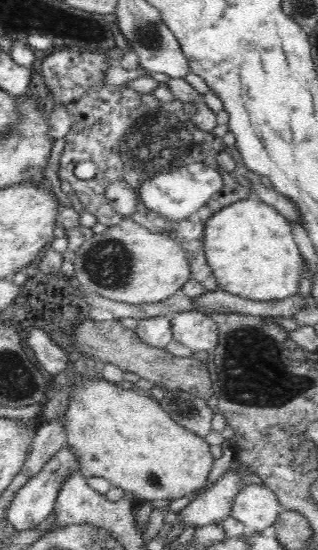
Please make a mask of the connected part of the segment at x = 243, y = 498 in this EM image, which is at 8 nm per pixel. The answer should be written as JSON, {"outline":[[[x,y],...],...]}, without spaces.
{"outline":[[[249,484],[233,500],[230,516],[242,522],[247,531],[261,532],[273,526],[280,507],[275,492],[259,484]]]}

